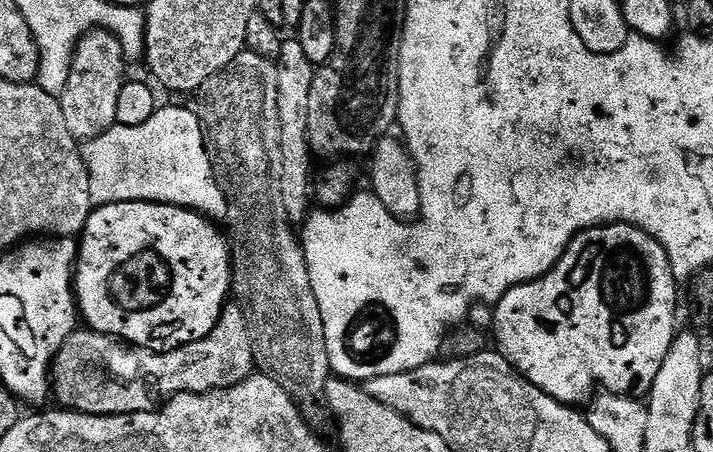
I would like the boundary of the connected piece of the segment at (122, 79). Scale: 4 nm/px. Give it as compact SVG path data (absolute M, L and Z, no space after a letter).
M93 30L87 32L77 44L76 52L72 55L70 78L58 97L66 127L77 142L98 138L116 123L118 94L122 94L122 86L126 82L124 63L126 57L122 42L118 42L113 32Z

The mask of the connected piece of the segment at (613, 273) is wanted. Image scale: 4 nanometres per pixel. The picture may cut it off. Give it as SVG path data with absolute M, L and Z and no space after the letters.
M603 224L601 228L588 228L572 239L570 246L560 256L560 261L545 276L514 286L503 298L496 301L494 311L496 311L497 345L495 347L534 386L540 387L550 398L565 405L583 406L584 403L587 405L597 391L596 384L601 384L604 387L601 389L612 394L628 394L633 391L632 383L636 380L637 390L635 391L647 394L652 390L654 378L658 378L658 370L662 370L662 362L666 362L666 354L670 354L670 346L678 331L676 287L678 287L678 281L672 273L666 250L653 236L646 234L640 228L635 228L632 224Z

